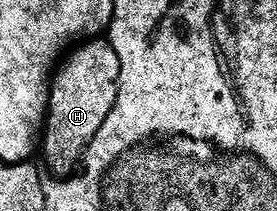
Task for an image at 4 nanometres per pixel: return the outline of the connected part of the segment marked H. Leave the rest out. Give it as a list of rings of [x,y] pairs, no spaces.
[[[97,37],[82,42],[77,49],[69,60],[66,58],[60,64],[59,70],[52,76],[49,89],[43,151],[45,147],[45,163],[57,177],[74,174],[91,141],[97,138],[99,129],[103,129],[107,117],[112,115],[119,89],[119,57],[108,41]]]

